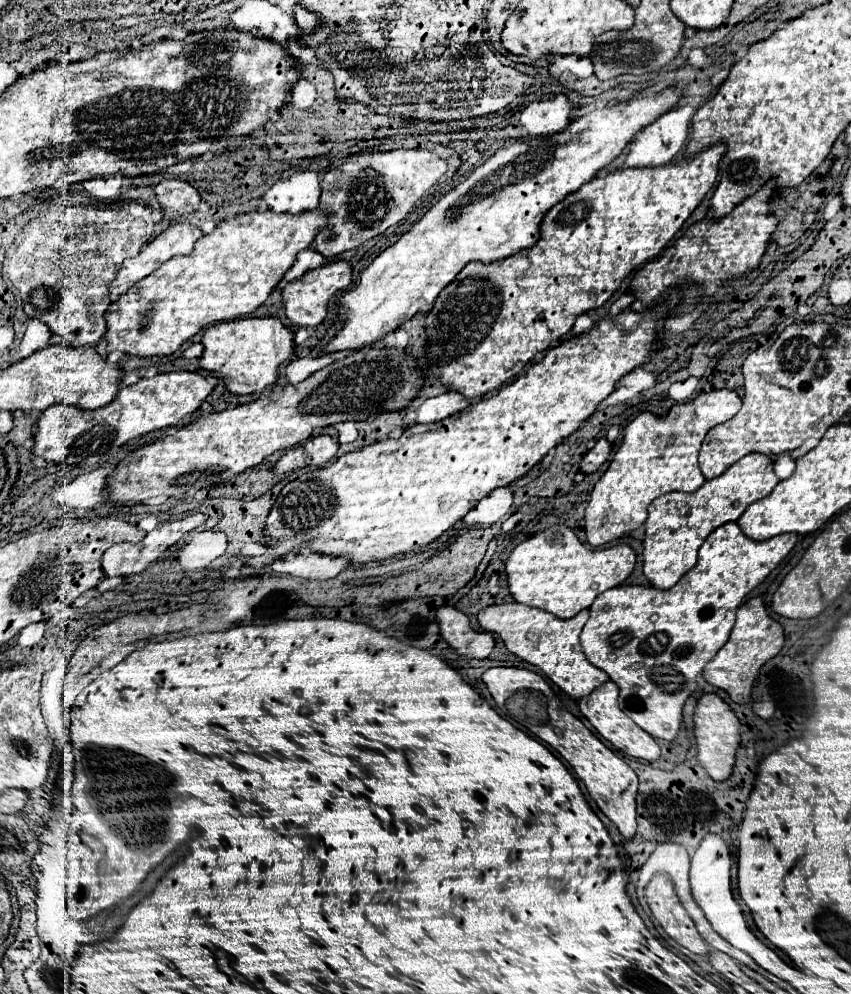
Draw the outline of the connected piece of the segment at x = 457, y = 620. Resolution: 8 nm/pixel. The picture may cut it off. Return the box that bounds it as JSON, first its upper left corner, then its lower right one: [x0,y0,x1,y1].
[436,607,494,659]

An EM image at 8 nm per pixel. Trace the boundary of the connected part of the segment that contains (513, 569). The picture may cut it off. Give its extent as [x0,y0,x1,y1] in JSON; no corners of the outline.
[506,525,636,619]

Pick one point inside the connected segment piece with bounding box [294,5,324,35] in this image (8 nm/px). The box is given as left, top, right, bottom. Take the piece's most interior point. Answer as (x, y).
(306, 20)

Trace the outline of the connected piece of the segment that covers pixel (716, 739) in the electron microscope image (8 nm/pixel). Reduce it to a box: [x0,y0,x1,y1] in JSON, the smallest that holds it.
[694,693,740,781]

